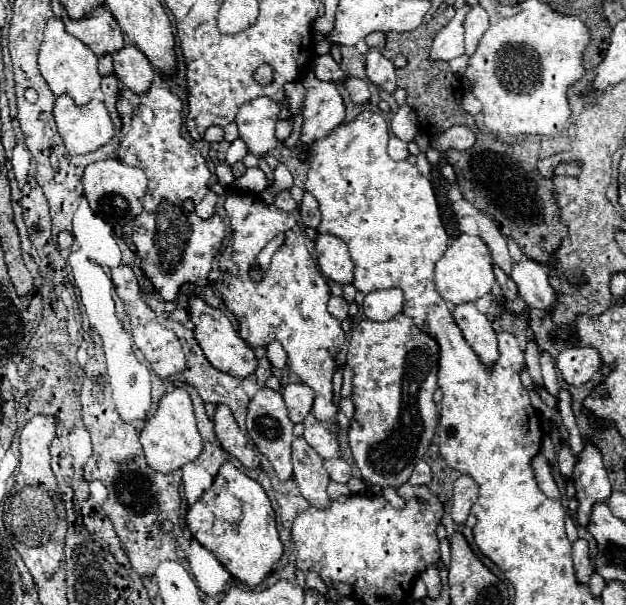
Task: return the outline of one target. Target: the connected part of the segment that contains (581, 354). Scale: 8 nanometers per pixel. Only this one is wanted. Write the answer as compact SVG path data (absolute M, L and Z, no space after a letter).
M567 347L557 357L557 367L563 373L563 379L569 385L583 385L587 383L597 371L601 369L601 355L595 347Z

